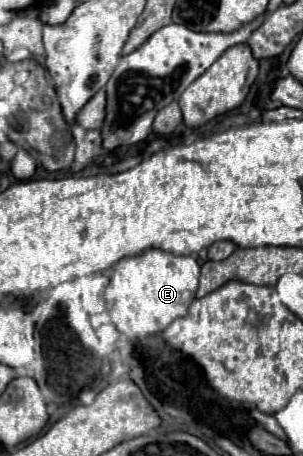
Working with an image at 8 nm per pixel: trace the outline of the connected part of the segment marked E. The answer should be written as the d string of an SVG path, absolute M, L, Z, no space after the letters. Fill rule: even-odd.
M146 249L144 253L136 257L126 257L116 263L114 273L110 277L110 285L106 287L106 301L108 301L108 313L112 323L120 333L126 337L138 341L148 335L158 335L164 331L174 319L184 317L188 313L190 303L196 297L198 289L198 277L200 277L200 263L196 257L186 257L186 255L174 255L162 249Z

